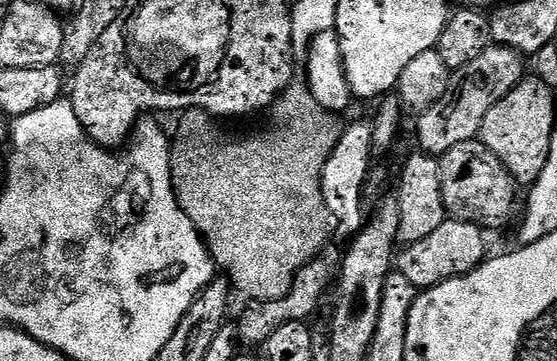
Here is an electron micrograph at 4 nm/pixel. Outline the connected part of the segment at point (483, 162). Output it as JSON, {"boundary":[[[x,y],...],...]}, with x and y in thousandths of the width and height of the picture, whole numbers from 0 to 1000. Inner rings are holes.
{"boundary":[[[862,385],[824,393],[820,404],[810,404],[810,416],[803,416],[790,432],[788,452],[795,571],[811,607],[858,620],[867,637],[880,637],[878,632],[903,618],[919,593],[932,512],[910,471],[910,460],[903,460],[903,449],[896,449],[896,438],[889,438],[889,427],[882,427],[882,416],[874,416],[874,404],[865,399]]]}

